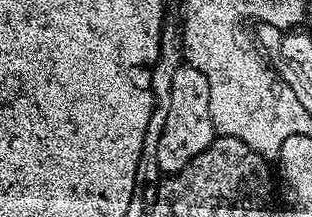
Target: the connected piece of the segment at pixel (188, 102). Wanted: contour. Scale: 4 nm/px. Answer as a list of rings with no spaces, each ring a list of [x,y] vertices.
[[[181,65],[174,73],[170,88],[170,111],[166,116],[166,125],[158,140],[158,165],[161,172],[175,173],[182,170],[202,149],[211,145],[218,132],[210,117],[210,85],[197,67]]]

